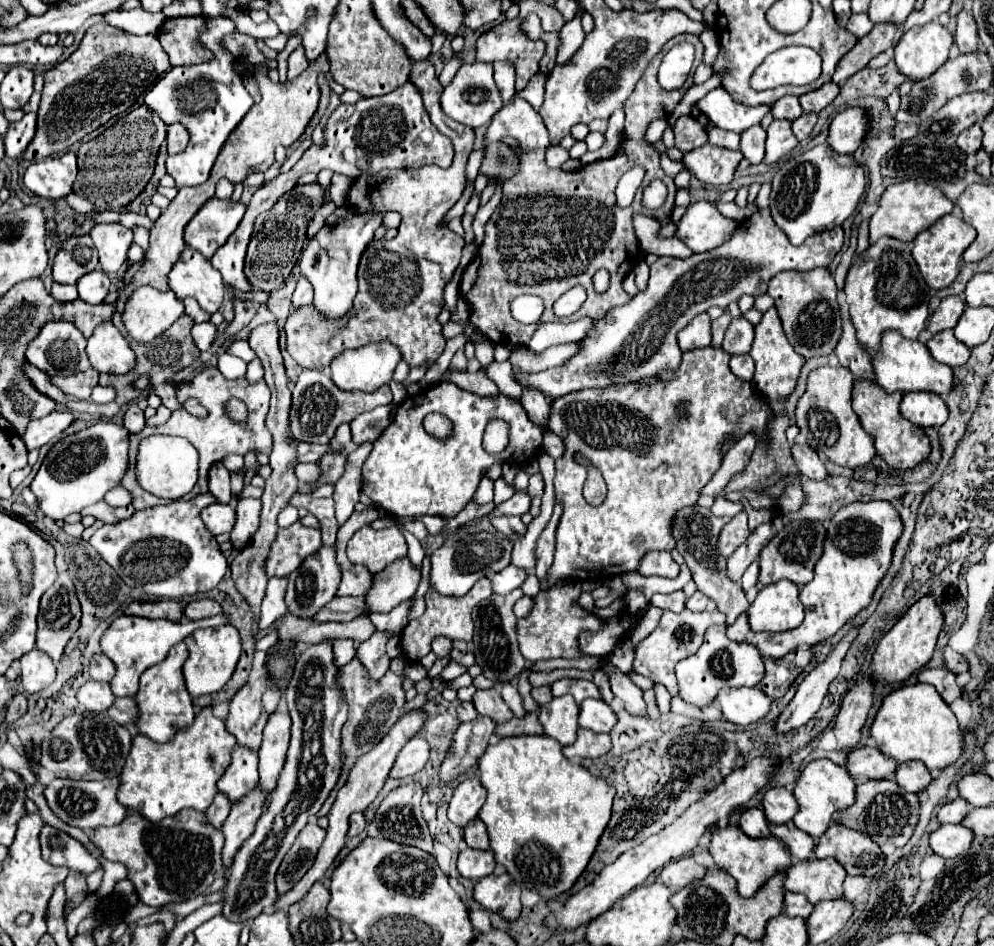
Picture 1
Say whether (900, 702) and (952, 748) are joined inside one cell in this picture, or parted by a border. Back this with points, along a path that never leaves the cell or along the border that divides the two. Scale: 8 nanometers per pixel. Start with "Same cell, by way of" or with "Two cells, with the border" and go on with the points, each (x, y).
Same cell, by way of (927, 725)

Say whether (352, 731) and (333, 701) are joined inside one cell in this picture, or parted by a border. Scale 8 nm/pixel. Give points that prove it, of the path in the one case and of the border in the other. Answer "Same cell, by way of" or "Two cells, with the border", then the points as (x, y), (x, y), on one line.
Two cells, with the border (322, 805), (330, 796), (332, 789), (338, 784), (344, 760), (341, 732), (344, 723), (347, 721), (348, 704), (339, 682), (340, 667)

